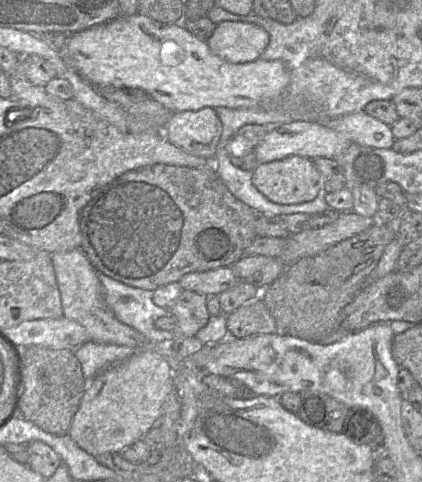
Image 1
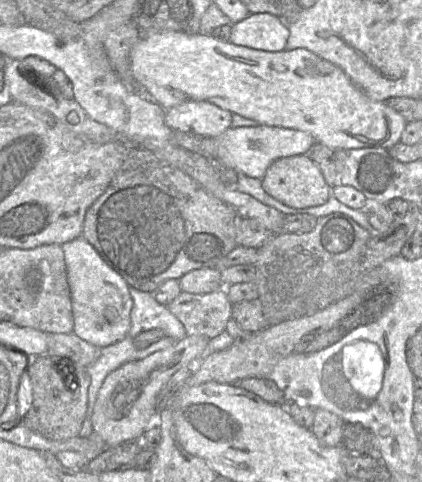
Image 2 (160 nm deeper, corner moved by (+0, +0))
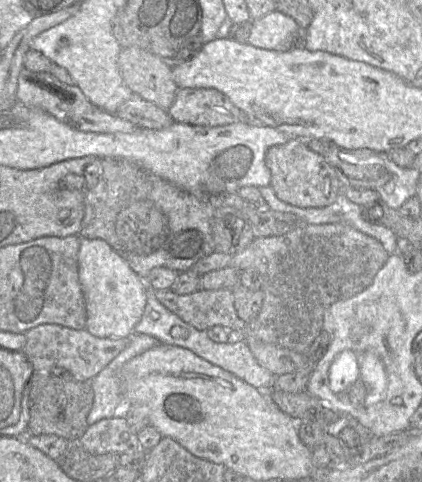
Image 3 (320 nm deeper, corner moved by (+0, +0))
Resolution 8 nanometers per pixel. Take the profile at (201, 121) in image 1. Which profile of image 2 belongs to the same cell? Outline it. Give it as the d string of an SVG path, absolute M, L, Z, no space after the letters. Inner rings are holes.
M188 101L165 111L164 123L172 131L216 138L231 126L232 113L207 101Z

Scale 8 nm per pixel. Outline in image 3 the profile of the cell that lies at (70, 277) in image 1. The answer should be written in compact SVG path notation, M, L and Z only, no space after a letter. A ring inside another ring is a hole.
M80 237L78 273L86 303L85 329L100 338L131 337L147 303L148 286L145 280L102 239Z

